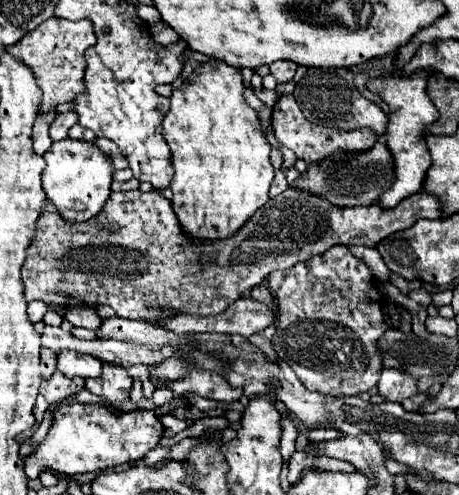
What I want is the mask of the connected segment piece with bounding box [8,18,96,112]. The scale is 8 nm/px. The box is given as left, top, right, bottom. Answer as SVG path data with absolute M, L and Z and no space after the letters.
M48 18L38 28L28 32L20 42L8 48L12 56L22 60L32 68L38 78L38 86L44 92L40 112L54 110L62 102L72 102L78 94L86 90L84 84L84 70L86 60L84 52L96 44L96 35L93 23L90 20L79 21L62 20L62 18Z

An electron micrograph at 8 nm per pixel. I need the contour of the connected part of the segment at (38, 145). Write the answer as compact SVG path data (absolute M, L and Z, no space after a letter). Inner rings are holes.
M56 112L40 114L38 120L36 120L36 124L34 124L32 140L34 140L34 150L36 150L40 156L42 156L42 154L50 148L50 144L52 144L50 134L48 134L48 128L50 128L50 124L54 122L54 118L56 118Z

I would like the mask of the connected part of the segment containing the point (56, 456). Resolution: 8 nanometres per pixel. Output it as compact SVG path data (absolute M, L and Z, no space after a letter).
M76 400L62 402L52 412L52 424L48 428L46 438L38 444L38 448L26 456L26 474L30 478L40 476L40 472L48 470L54 474L84 474L84 472L96 472L96 470L110 470L124 464L130 464L132 460L142 458L148 450L156 448L162 436L162 424L156 418L152 410L136 410L136 412L122 412L110 404L80 404Z

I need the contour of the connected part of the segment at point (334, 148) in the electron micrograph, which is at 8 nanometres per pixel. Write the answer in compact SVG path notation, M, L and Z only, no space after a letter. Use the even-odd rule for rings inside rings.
M284 94L278 98L278 102L272 106L272 128L274 128L274 136L280 142L280 146L290 148L300 160L304 160L306 164L312 162L320 162L324 158L330 158L338 152L344 154L362 154L366 150L370 150L380 136L370 130L370 128L358 128L358 130L340 130L340 128L324 128L318 124L312 124L304 118L302 110L298 108L298 104L290 102L290 94Z

